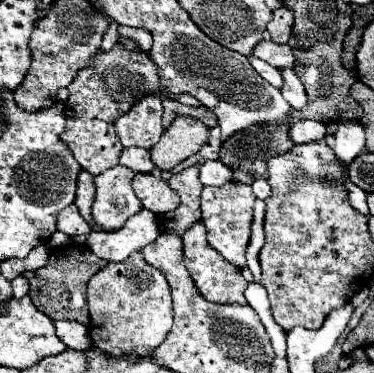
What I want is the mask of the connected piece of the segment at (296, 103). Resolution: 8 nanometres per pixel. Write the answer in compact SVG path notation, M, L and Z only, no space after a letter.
M281 70L281 74L285 78L285 86L281 88L283 98L291 104L291 108L303 110L307 106L307 94L305 94L301 80L297 78L297 74L293 70Z

